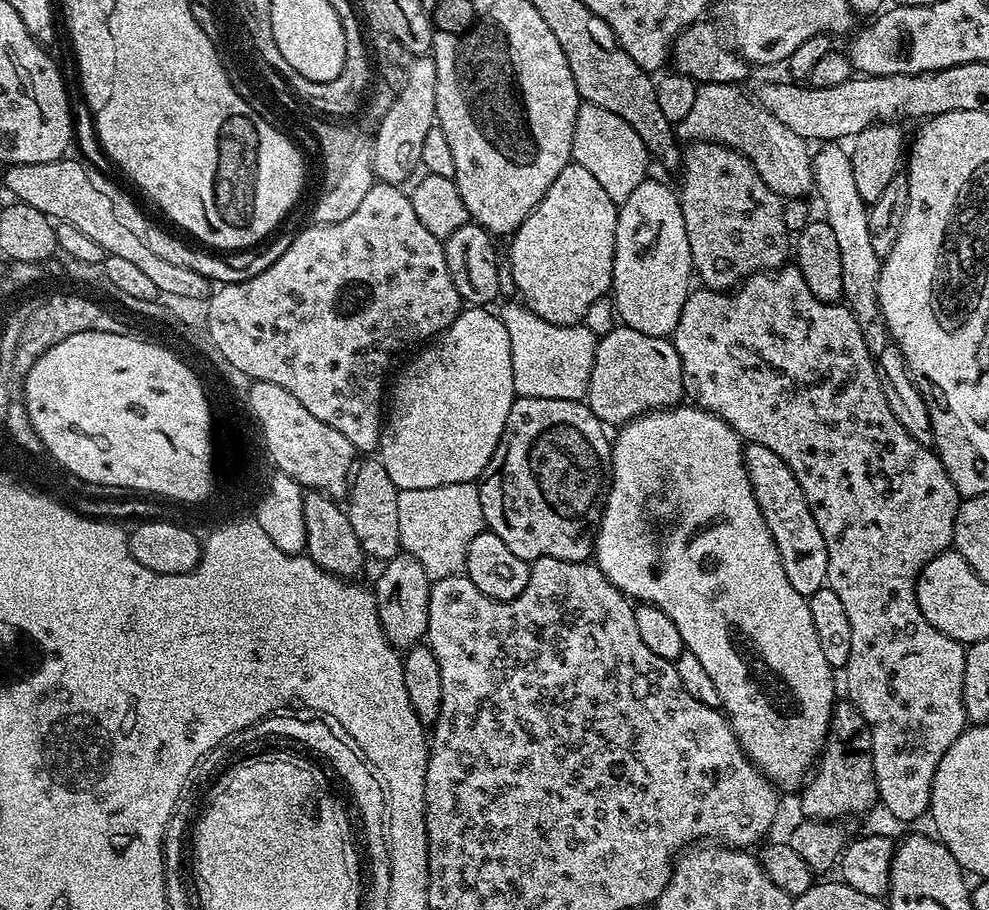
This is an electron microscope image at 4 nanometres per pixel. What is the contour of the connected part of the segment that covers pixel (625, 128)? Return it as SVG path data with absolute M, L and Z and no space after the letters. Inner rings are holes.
M585 102L581 103L576 115L572 159L601 184L602 190L606 190L608 197L618 206L624 204L649 175L650 155L633 126L618 114Z

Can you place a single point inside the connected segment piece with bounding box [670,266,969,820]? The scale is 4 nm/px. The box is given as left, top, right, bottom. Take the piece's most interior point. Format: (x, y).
(786, 370)

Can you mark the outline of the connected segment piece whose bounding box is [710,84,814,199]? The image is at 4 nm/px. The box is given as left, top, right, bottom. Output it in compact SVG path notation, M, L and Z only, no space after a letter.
M714 84L711 85L712 92L712 132L711 135L717 141L723 142L747 156L750 163L754 166L766 186L770 190L784 198L797 199L803 197L809 189L813 189L812 183L812 159L809 145L794 130L786 130L778 118L774 118L770 112L761 108L759 103L747 100L740 93L741 89L734 84Z

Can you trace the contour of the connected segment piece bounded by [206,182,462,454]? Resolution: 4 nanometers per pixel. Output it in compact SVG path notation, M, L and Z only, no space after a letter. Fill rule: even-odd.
M377 182L373 184L371 190L366 193L366 199L358 205L358 210L354 210L354 214L350 214L350 218L345 218L343 222L334 222L333 224L317 224L312 222L309 223L309 225L309 228L302 229L301 232L289 242L288 249L286 249L280 257L277 255L275 259L273 259L270 267L266 270L262 270L262 274L254 274L254 278L243 280L242 282L219 285L219 287L207 297L206 323L210 335L214 340L214 344L218 346L219 350L222 350L223 357L225 357L235 369L242 370L242 374L246 374L250 381L265 380L266 382L274 382L278 386L282 386L282 390L290 390L290 394L294 394L294 398L298 398L298 402L302 402L302 406L306 406L306 410L310 410L310 414L314 414L314 418L318 418L318 422L326 422L326 426L334 426L334 430L338 430L338 434L342 434L342 438L346 438L346 442L350 442L357 453L368 452L364 454L372 454L375 453L380 446L380 429L382 427L382 404L380 408L380 395L382 395L383 392L385 395L386 392L386 384L384 388L384 371L391 366L392 359L394 359L403 348L408 348L411 344L418 343L419 340L424 340L423 342L431 341L433 338L439 336L441 332L445 332L450 326L450 322L454 322L454 318L462 310L462 301L458 290L454 290L454 282L450 278L450 270L446 266L446 254L444 253L442 241L434 234L430 234L430 230L426 230L426 226L422 226L422 221L419 220L418 214L414 214L412 197L403 187Z

